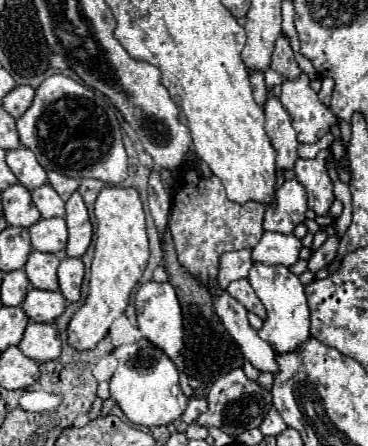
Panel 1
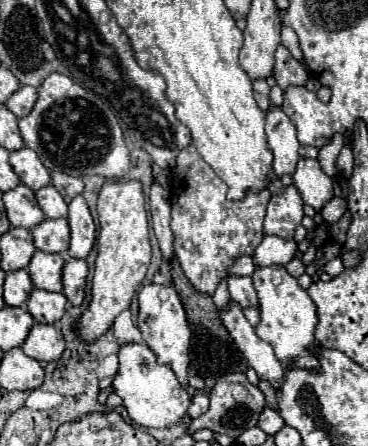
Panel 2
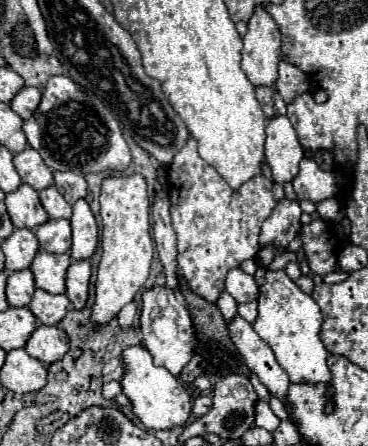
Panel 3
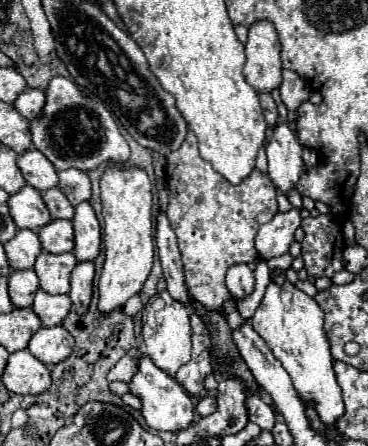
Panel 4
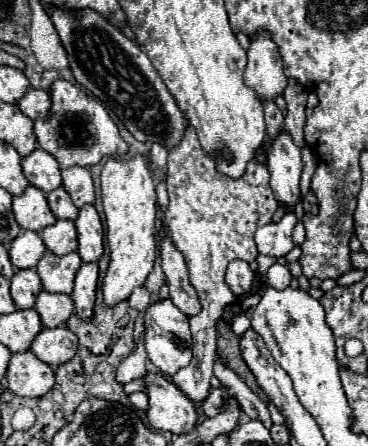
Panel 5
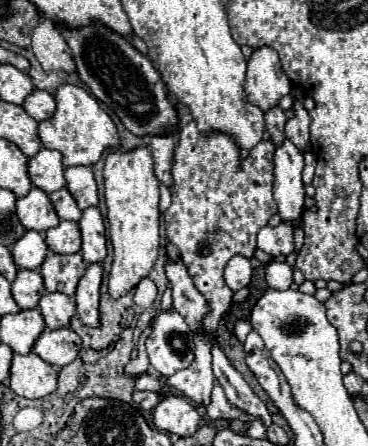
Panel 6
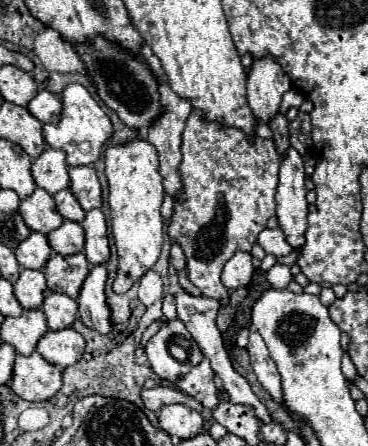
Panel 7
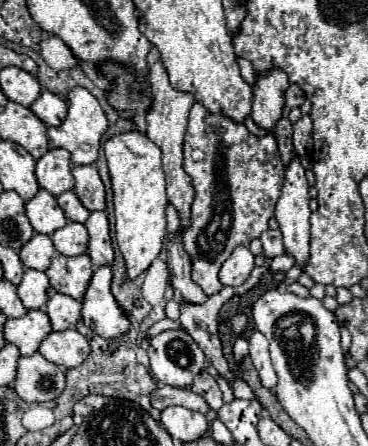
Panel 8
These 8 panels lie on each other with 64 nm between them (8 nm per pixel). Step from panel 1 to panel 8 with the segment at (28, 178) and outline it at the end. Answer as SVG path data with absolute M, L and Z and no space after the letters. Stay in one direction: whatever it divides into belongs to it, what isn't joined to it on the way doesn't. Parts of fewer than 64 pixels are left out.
M50 148L36 162L36 178L40 188L48 190L52 196L58 196L74 188L74 176L70 172L70 152L62 148Z

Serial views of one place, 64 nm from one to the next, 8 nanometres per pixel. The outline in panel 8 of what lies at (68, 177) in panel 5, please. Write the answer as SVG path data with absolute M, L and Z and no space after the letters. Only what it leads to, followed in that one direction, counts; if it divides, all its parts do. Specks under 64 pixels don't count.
M94 164L90 166L74 166L74 192L88 210L104 210L106 200L104 200L104 184L98 176L98 170Z

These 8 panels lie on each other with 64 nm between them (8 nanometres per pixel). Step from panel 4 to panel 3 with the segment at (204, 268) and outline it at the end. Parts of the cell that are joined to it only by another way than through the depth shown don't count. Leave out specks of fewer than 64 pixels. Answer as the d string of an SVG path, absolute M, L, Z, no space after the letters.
M194 138L174 156L168 180L172 182L170 216L178 236L178 268L192 292L208 302L216 302L220 290L224 290L226 274L240 262L254 258L260 248L260 226L276 202L272 196L272 180L256 176L238 192L232 192L222 176L198 156Z

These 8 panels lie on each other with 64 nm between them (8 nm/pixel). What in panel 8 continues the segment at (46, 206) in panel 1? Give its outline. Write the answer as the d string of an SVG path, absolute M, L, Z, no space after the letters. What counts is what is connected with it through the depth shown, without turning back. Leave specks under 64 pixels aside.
M72 190L62 192L60 196L56 196L56 200L58 200L58 206L64 210L64 216L72 222L86 222L86 218L90 216L90 212L82 206L82 202Z

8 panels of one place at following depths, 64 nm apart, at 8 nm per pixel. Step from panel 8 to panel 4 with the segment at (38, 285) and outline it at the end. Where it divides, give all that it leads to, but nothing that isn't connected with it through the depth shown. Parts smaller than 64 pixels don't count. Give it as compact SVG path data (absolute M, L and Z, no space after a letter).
M20 270L20 272L10 274L8 294L16 308L32 306L36 290L38 290L38 276L34 274L34 270Z

